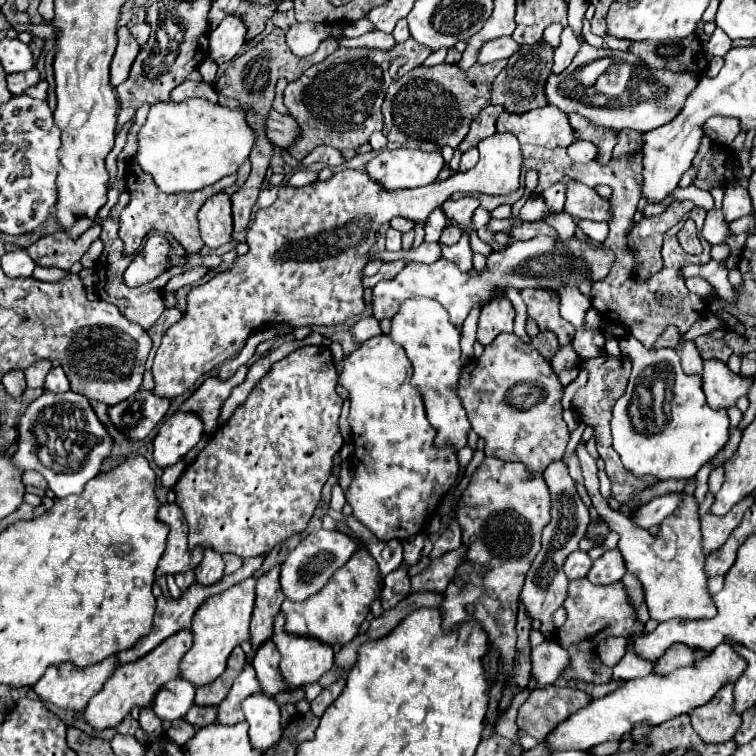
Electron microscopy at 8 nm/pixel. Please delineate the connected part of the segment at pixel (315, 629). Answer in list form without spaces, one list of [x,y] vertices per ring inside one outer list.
[[[360,548],[334,576],[320,594],[308,598],[308,602],[284,602],[282,612],[286,614],[286,626],[290,634],[304,634],[320,638],[328,644],[348,644],[356,634],[370,612],[370,602],[380,598],[378,586],[378,564],[366,548]]]

